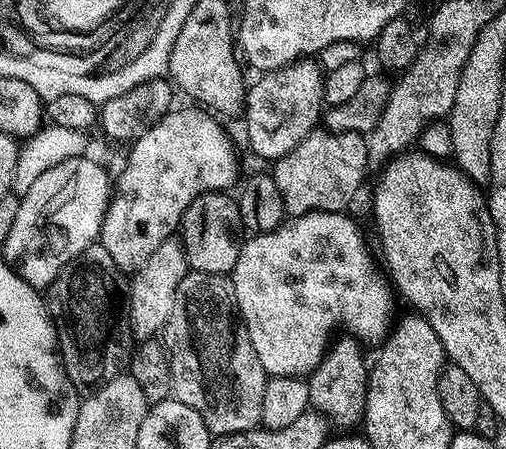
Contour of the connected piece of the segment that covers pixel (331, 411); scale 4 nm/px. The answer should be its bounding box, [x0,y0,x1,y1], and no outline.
[309,336,368,432]

